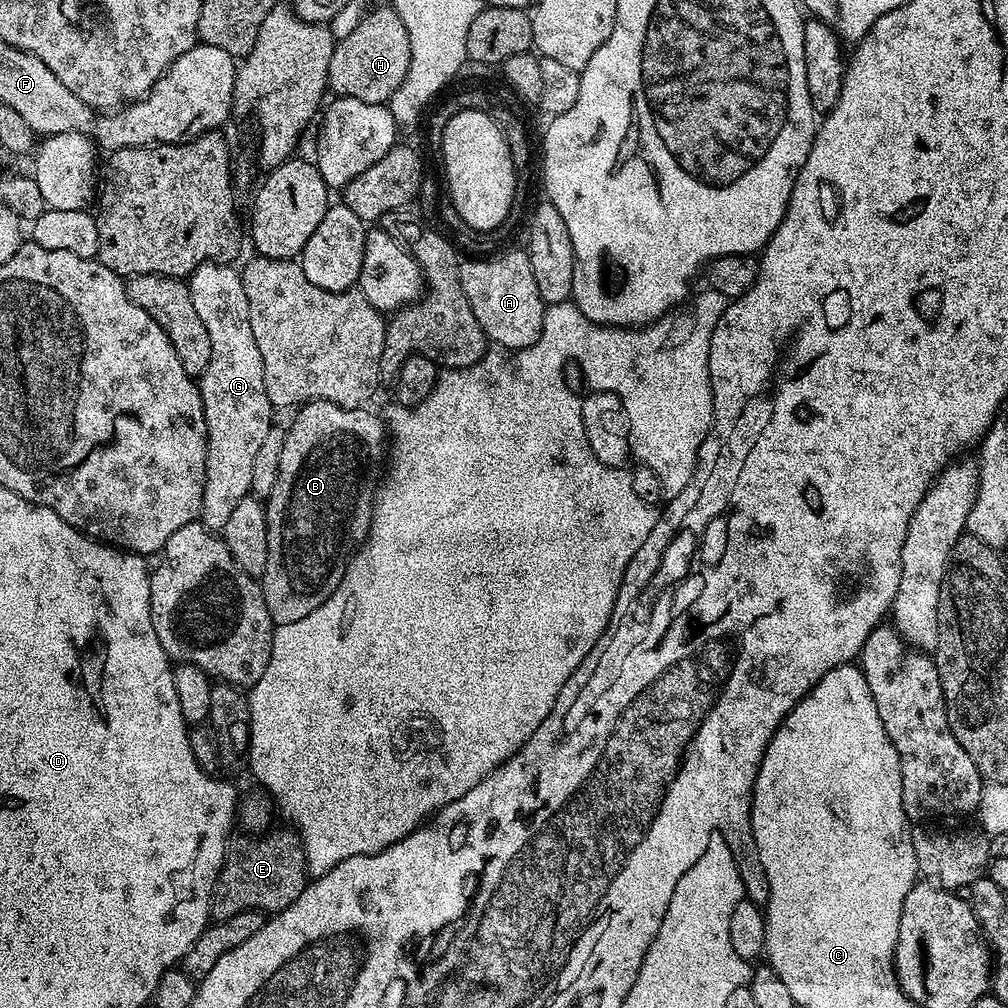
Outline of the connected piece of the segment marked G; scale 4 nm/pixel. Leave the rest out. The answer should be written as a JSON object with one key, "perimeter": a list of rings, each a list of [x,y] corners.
{"perimeter":[[[203,264],[195,268],[186,280],[190,298],[194,298],[194,310],[198,310],[198,318],[202,318],[202,326],[206,326],[210,334],[210,366],[206,366],[198,380],[208,427],[206,486],[198,520],[213,530],[223,530],[238,502],[251,493],[254,458],[266,434],[274,426],[274,409],[270,398],[266,398],[266,382],[262,378],[262,354],[258,354],[258,342],[254,342],[254,329],[250,327],[250,302],[246,302],[240,272],[234,269],[226,264]]]}

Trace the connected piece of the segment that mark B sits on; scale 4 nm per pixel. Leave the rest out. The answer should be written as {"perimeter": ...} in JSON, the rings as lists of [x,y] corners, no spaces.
{"perimeter":[[[309,400],[295,413],[292,425],[287,425],[278,482],[266,499],[266,570],[258,578],[273,625],[298,622],[326,602],[342,582],[356,549],[368,538],[373,496],[386,468],[386,424],[368,411],[367,407],[343,408],[334,402]]]}

